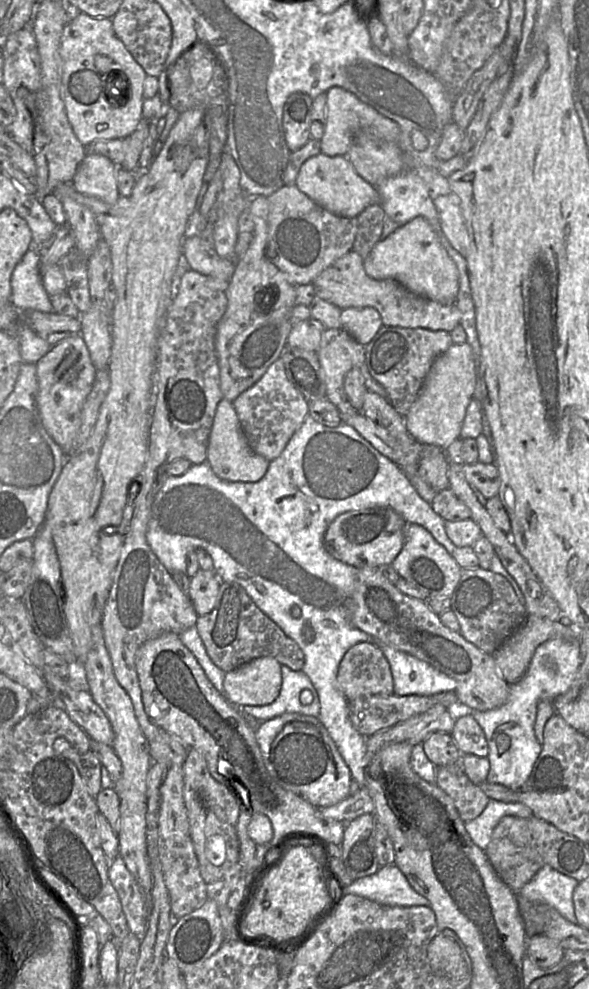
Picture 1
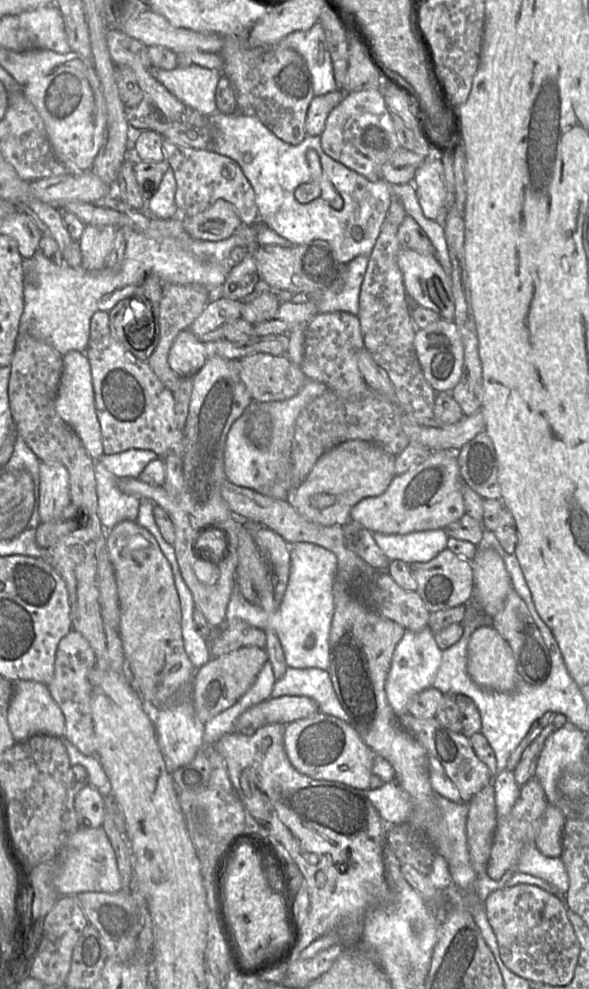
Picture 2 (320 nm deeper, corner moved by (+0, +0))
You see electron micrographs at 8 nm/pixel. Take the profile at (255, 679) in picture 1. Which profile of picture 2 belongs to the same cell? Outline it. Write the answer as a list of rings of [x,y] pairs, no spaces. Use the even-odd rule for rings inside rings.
[[[246,646],[220,657],[212,657],[207,664],[196,669],[192,680],[192,704],[197,718],[205,724],[233,706],[252,686],[267,661],[265,649]]]

